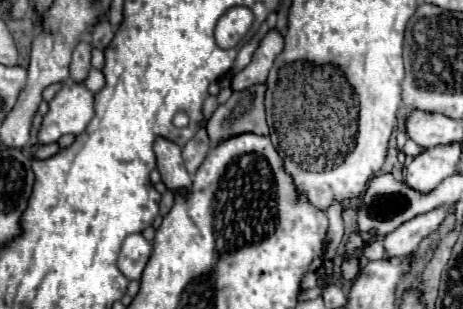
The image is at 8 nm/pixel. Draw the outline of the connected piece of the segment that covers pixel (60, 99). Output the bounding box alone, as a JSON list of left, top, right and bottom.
[38,81,94,143]

